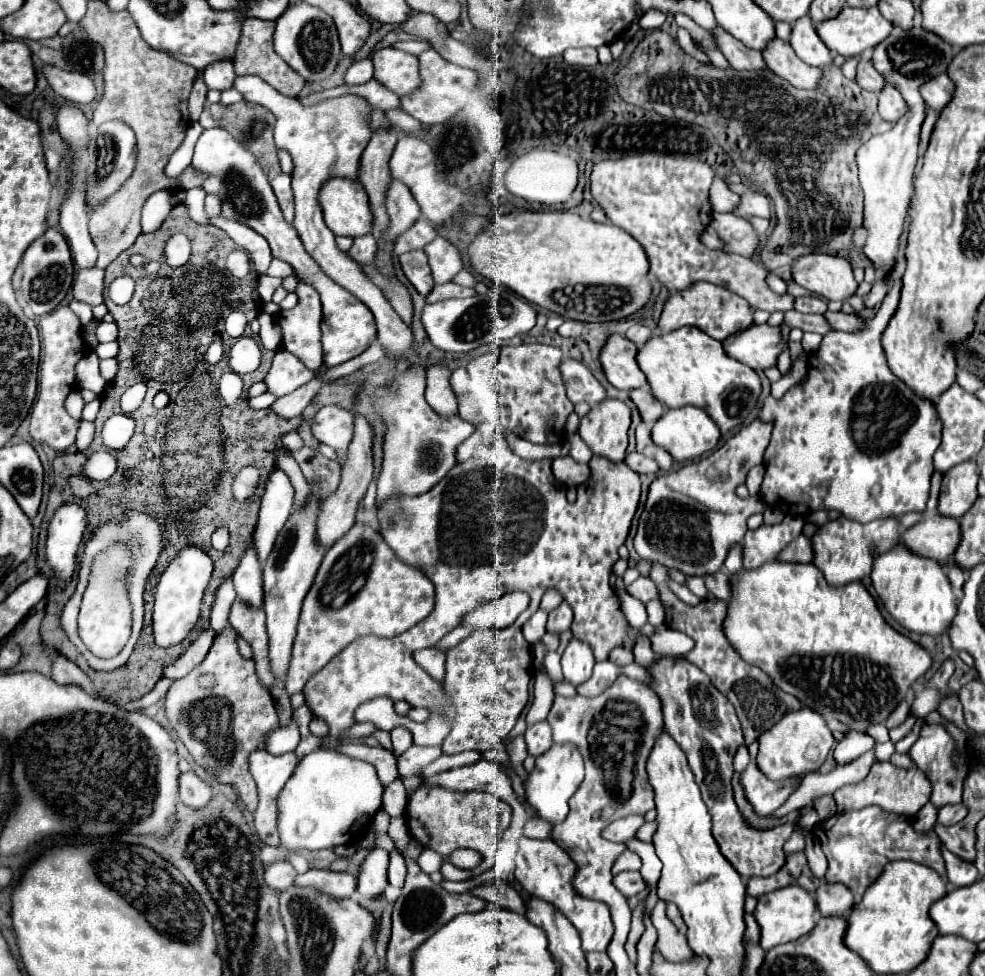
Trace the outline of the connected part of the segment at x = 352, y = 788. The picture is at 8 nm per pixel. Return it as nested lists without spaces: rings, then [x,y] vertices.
[[[316,749],[302,757],[278,795],[278,833],[280,845],[294,855],[300,849],[330,849],[346,845],[348,837],[356,839],[370,827],[370,819],[380,809],[384,785],[374,765],[352,759],[334,749]]]

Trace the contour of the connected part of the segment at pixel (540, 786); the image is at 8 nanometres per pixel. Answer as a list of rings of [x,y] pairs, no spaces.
[[[574,743],[552,745],[550,751],[546,751],[546,755],[540,755],[536,759],[536,769],[526,779],[526,795],[530,803],[538,809],[542,819],[550,823],[560,823],[569,813],[568,799],[574,795],[582,779],[584,779],[584,763],[578,747],[574,747]]]

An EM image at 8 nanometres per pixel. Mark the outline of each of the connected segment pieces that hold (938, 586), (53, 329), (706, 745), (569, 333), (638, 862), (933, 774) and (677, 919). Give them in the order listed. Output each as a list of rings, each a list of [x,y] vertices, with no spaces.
[[[902,543],[892,551],[878,555],[872,569],[872,583],[886,611],[908,631],[938,637],[950,629],[954,613],[958,611],[958,599],[950,587],[944,569],[932,561],[910,553]]]
[[[60,305],[52,313],[42,315],[38,319],[38,331],[40,331],[40,343],[42,343],[42,357],[40,357],[40,369],[38,369],[38,395],[30,409],[30,435],[38,443],[46,443],[56,451],[64,451],[74,443],[76,431],[80,425],[80,421],[68,415],[64,401],[76,385],[74,367],[84,357],[80,353],[84,351],[86,345],[82,341],[80,319],[78,315],[74,315],[74,311],[70,311],[68,305]]]
[[[658,657],[650,673],[654,677],[652,689],[662,701],[664,729],[688,755],[690,769],[702,791],[702,801],[706,803],[712,817],[712,835],[722,855],[734,865],[744,881],[752,877],[774,875],[786,863],[786,853],[782,847],[786,838],[793,833],[794,823],[782,823],[774,829],[760,831],[754,829],[738,811],[732,791],[732,761],[736,749],[744,743],[744,737],[734,705],[710,683],[706,673],[680,657]]]
[[[566,321],[560,329],[558,329],[558,333],[560,335],[564,335],[564,337],[578,337],[578,335],[582,335],[582,329],[584,329],[584,325],[580,323],[580,321]]]
[[[626,849],[626,851],[616,859],[616,863],[614,863],[612,871],[614,871],[614,875],[618,875],[618,873],[628,871],[628,869],[638,871],[640,867],[642,867],[642,859],[640,859],[636,853],[632,853],[632,851],[628,851],[628,849]]]
[[[924,725],[920,731],[918,741],[908,751],[914,765],[930,779],[932,783],[932,803],[936,809],[948,805],[948,803],[960,803],[962,801],[962,781],[968,773],[968,759],[952,761],[954,755],[954,739],[944,731],[942,725]]]
[[[668,903],[668,919],[678,927],[680,933],[686,933],[686,923],[684,923],[678,907],[674,907],[674,903]]]

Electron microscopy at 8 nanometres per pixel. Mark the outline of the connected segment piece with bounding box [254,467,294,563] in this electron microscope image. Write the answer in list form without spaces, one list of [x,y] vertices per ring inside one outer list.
[[[276,467],[266,479],[264,495],[260,501],[260,517],[258,517],[258,525],[254,531],[258,557],[262,563],[268,557],[268,553],[272,551],[278,531],[286,523],[292,503],[294,503],[294,487],[292,487],[288,475]]]

